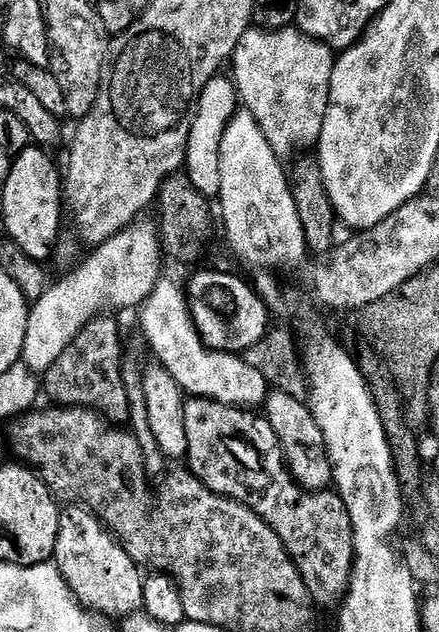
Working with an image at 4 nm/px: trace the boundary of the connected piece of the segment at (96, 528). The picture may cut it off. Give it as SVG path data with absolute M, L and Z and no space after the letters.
M79 502L69 503L60 513L60 529L54 563L66 578L72 592L75 593L81 604L87 606L93 613L109 614L136 614L145 607L144 585L145 577L140 577L141 565L128 553L125 545L112 532L106 530L103 520L92 509Z

